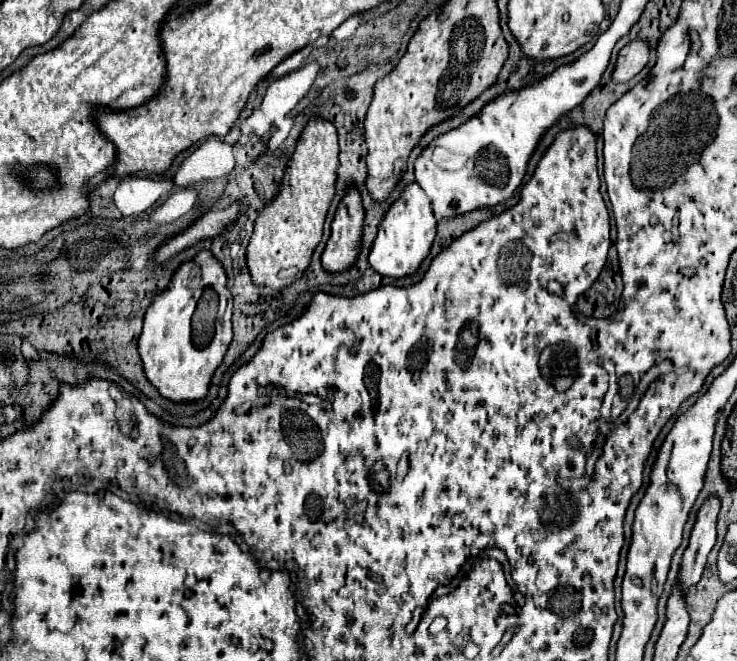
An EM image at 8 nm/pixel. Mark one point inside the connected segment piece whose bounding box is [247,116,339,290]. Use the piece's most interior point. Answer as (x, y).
(288, 229)

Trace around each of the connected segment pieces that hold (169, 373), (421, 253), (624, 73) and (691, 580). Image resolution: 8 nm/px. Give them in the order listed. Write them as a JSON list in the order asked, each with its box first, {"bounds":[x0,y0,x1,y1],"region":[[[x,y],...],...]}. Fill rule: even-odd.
[{"bounds":[139,250,233,402],"region":[[[209,250],[195,254],[195,258],[183,262],[175,270],[169,286],[153,296],[145,312],[143,332],[139,338],[139,348],[141,348],[139,354],[145,366],[145,376],[161,392],[161,396],[173,402],[189,402],[189,400],[201,400],[207,394],[211,376],[215,368],[223,362],[223,356],[233,336],[231,314],[233,314],[233,296],[227,288],[227,274],[223,270],[223,264]],[[207,286],[215,288],[219,294],[219,312],[215,320],[213,340],[207,346],[199,348],[193,342],[191,316],[203,294],[203,288]]]},{"bounds":[367,182,437,278],"region":[[[417,182],[407,184],[403,190],[403,198],[397,198],[391,204],[391,208],[385,212],[379,224],[377,238],[367,258],[369,266],[381,276],[401,278],[401,276],[413,274],[419,268],[419,264],[425,260],[425,256],[429,254],[429,248],[435,238],[435,224],[437,220],[431,210],[431,202],[427,194],[417,186]]]},{"bounds":[613,40,649,82],"region":[[[633,40],[621,48],[617,56],[617,66],[613,68],[615,82],[629,82],[649,60],[649,48],[643,40]]]},{"bounds":[679,494,721,594],"region":[[[711,494],[701,510],[697,512],[697,520],[689,538],[689,546],[683,554],[683,562],[681,562],[681,572],[679,572],[679,580],[683,586],[683,592],[687,594],[687,590],[691,586],[695,586],[703,574],[703,566],[707,562],[707,556],[711,552],[711,548],[715,546],[715,526],[717,526],[717,516],[719,516],[719,508],[721,508],[721,498],[717,494]]]}]

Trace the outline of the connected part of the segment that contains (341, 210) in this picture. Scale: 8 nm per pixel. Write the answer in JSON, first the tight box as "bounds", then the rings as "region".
{"bounds":[323,184,363,272],"region":[[[349,184],[345,190],[345,196],[339,202],[331,238],[327,240],[325,254],[323,254],[323,266],[325,270],[341,272],[351,268],[351,264],[357,258],[357,242],[361,240],[361,226],[363,226],[363,204],[359,188]]]}

